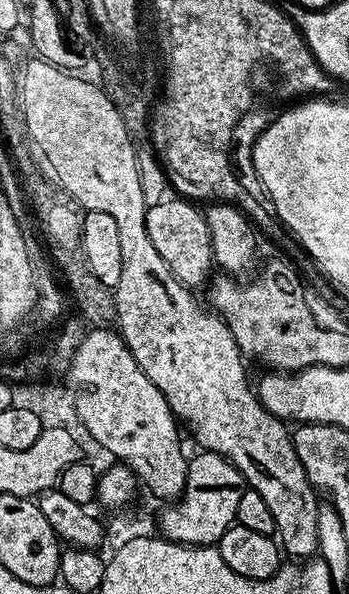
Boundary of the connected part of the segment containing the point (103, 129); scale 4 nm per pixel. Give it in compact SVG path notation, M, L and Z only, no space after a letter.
M37 57L26 68L21 68L16 83L16 94L22 112L25 134L30 134L34 142L33 150L42 154L41 162L48 168L49 174L61 186L66 188L83 212L99 211L108 213L116 221L116 230L120 233L120 281L113 288L116 327L123 341L128 345L132 357L144 369L148 381L164 393L174 418L194 434L197 445L203 451L220 453L246 478L246 486L260 493L268 509L272 512L272 521L276 521L276 539L281 550L286 551L295 560L302 561L313 556L318 549L317 507L319 492L310 483L300 457L296 457L292 431L283 420L277 419L258 399L252 379L246 376L246 363L242 350L236 345L226 320L217 314L205 311L193 299L191 288L186 287L164 265L164 257L156 253L152 237L148 237L146 224L146 205L143 190L140 189L140 169L138 151L124 121L113 107L109 97L101 86L89 83L86 79L77 79L77 74L60 67L53 67L45 59Z

